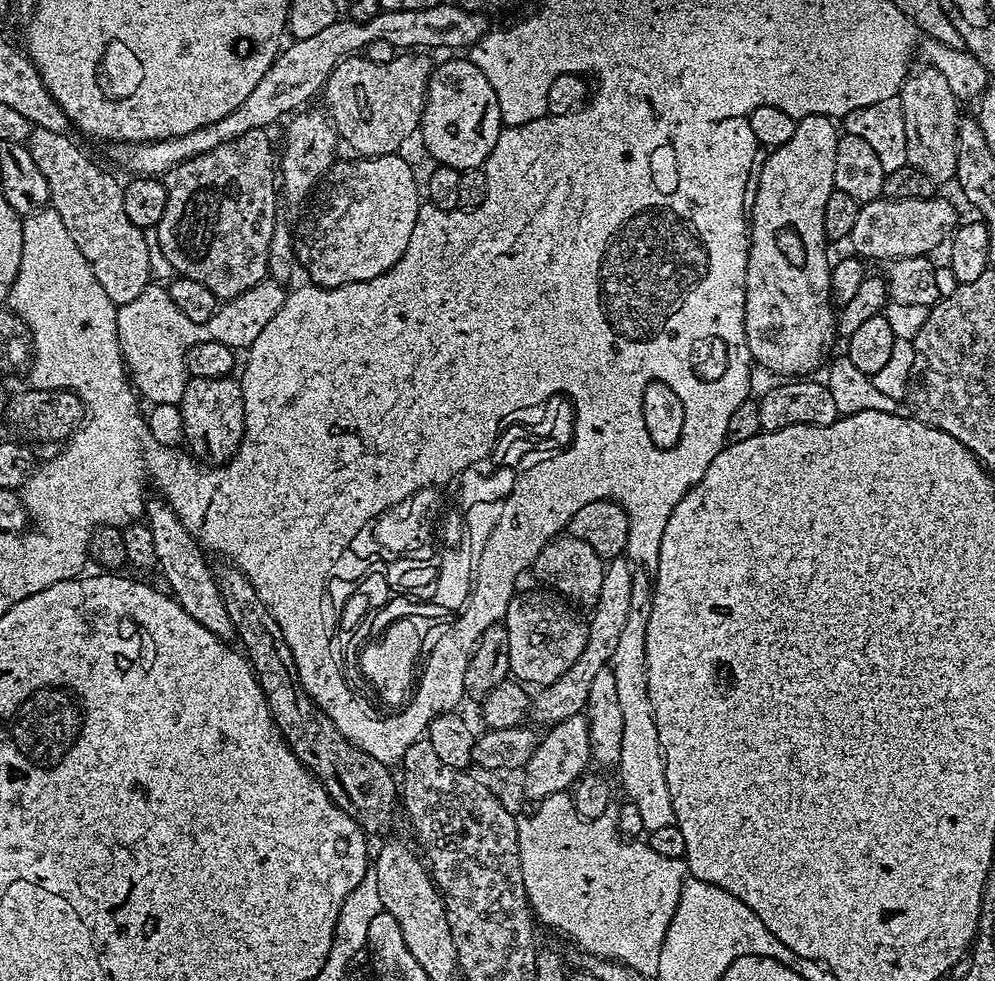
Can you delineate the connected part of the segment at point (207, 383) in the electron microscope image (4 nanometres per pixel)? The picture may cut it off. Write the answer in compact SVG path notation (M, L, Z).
M191 377L179 402L184 423L184 444L197 461L208 466L227 464L244 437L244 389L239 379Z

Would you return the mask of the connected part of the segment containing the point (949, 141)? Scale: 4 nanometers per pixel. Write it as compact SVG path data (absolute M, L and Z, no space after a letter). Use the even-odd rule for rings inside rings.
M935 70L909 75L900 89L902 114L905 118L906 154L911 167L922 170L937 185L944 186L956 174L958 158L958 126L962 119L956 96L950 90L950 82Z

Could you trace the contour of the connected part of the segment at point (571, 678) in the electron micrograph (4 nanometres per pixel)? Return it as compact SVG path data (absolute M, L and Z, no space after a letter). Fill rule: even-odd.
M617 558L607 561L602 578L602 590L597 594L594 607L591 609L592 617L587 617L588 633L586 646L582 646L582 654L578 654L578 662L570 666L562 678L553 684L541 687L535 693L530 704L531 719L536 719L537 725L551 726L558 722L566 722L570 718L581 715L587 706L587 694L598 670L609 667L614 650L618 647L618 637L626 627L626 618L630 618L630 594L632 593L633 565L627 559Z

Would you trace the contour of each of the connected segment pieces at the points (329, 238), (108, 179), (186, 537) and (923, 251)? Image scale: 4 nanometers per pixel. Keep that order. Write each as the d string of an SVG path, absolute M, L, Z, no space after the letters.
M403 155L369 156L337 159L325 173L314 195L312 209L300 225L295 225L296 263L318 288L337 288L343 284L357 284L370 278L378 278L402 258L406 246L410 246L410 234L414 234L414 222L422 203L422 188L416 185L412 168L403 160Z
M33 127L26 147L30 158L34 158L34 166L38 166L38 170L42 170L42 178L46 178L50 207L58 214L58 218L62 218L62 226L70 230L74 246L82 250L82 258L86 258L94 270L94 278L98 278L102 290L106 290L108 297L117 306L126 302L133 303L134 298L138 298L142 290L149 287L148 275L152 272L152 256L148 253L145 229L134 226L134 222L126 218L126 210L122 206L124 190L121 181L116 181L106 169L99 168L70 137L62 132Z
M157 501L147 505L146 523L150 534L154 534L154 554L158 572L164 575L164 580L168 583L167 591L179 602L182 610L186 610L186 614L194 618L194 622L206 626L206 630L210 630L210 634L214 634L219 640L231 641L234 633L230 614L226 614L224 599L220 587L216 585L213 569L208 569L209 557L205 549L188 533L186 526L182 526L175 510L167 502Z
M881 198L863 205L858 214L858 222L854 222L854 230L850 237L851 251L868 262L871 260L895 262L911 256L932 254L932 251L939 246L944 231L946 236L949 229L957 223L956 212L952 209L951 202L940 199L885 200Z

